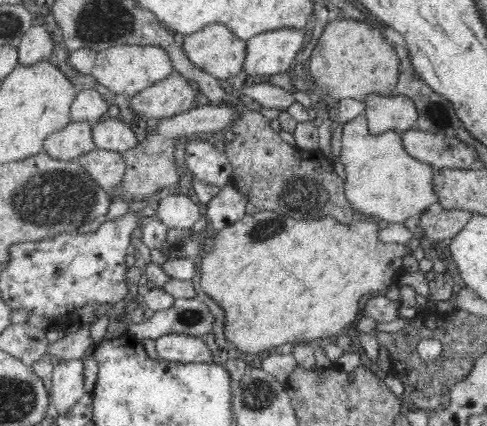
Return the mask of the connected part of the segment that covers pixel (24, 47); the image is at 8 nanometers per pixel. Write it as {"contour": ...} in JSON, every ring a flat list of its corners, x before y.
{"contour":[[36,24,25,33,16,47,18,48,18,63,32,65,40,60,48,60,54,47,56,47,56,40,52,32]]}

